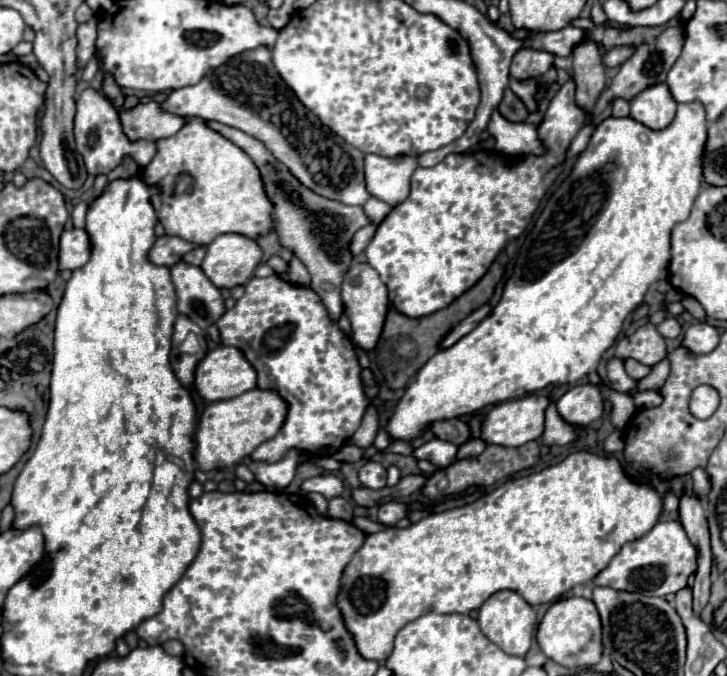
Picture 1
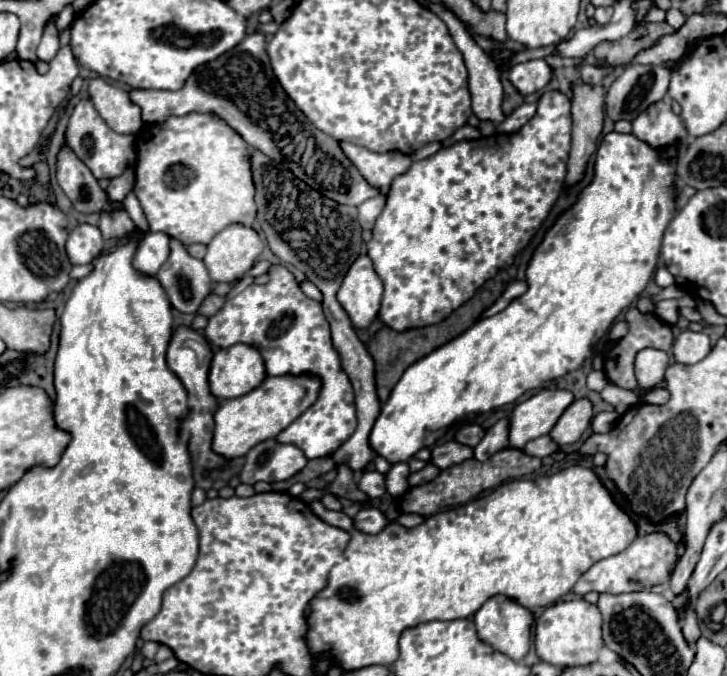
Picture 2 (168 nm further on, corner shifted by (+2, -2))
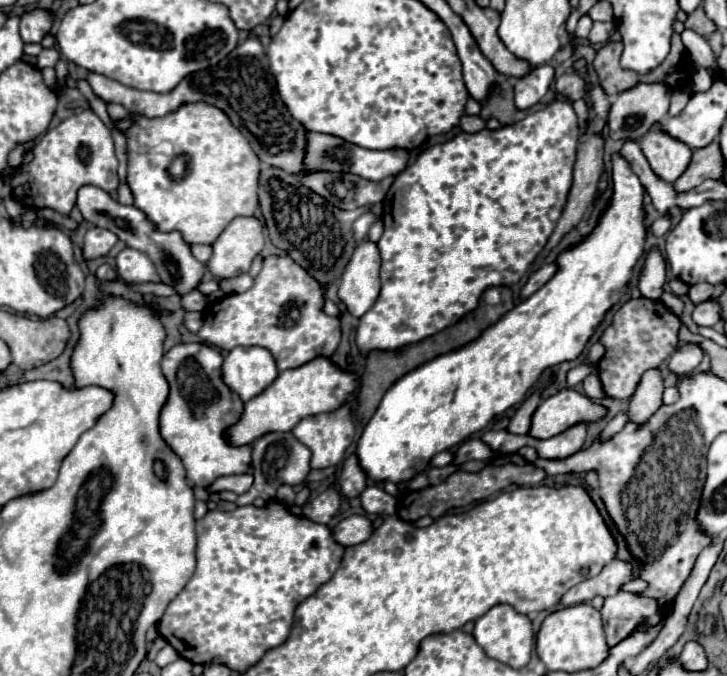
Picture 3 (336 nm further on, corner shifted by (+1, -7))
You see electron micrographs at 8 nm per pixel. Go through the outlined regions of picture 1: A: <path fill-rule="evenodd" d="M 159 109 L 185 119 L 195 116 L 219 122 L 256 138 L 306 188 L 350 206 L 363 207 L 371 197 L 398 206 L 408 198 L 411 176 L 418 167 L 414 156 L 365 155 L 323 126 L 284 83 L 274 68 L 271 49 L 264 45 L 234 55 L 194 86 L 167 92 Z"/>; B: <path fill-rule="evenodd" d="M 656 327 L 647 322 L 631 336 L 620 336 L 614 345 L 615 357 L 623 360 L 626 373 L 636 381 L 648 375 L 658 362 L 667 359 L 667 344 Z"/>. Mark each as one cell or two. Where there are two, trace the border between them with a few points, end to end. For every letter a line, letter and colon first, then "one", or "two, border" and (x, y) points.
A: two, border (364, 154), (364, 182), (371, 196)
B: two, border (623, 361), (627, 357), (631, 357), (642, 364), (651, 366)

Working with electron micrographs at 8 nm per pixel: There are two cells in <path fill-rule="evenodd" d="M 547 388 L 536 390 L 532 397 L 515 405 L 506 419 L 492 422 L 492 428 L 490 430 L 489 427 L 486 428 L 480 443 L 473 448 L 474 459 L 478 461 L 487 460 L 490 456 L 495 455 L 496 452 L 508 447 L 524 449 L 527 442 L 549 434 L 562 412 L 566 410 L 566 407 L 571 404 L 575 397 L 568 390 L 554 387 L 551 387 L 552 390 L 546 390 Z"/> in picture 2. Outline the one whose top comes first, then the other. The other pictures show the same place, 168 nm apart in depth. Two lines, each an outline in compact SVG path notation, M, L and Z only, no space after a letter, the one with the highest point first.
M548 387L540 388L533 393L533 396L523 402L515 405L507 416L508 420L508 441L509 447L524 449L527 442L531 442L534 438L549 434L556 424L562 412L575 399L568 390L557 389L551 387L552 390L546 390Z
M502 419L492 422L492 428L486 428L480 443L473 448L475 460L484 461L496 454L500 450L509 447L508 441L508 420Z

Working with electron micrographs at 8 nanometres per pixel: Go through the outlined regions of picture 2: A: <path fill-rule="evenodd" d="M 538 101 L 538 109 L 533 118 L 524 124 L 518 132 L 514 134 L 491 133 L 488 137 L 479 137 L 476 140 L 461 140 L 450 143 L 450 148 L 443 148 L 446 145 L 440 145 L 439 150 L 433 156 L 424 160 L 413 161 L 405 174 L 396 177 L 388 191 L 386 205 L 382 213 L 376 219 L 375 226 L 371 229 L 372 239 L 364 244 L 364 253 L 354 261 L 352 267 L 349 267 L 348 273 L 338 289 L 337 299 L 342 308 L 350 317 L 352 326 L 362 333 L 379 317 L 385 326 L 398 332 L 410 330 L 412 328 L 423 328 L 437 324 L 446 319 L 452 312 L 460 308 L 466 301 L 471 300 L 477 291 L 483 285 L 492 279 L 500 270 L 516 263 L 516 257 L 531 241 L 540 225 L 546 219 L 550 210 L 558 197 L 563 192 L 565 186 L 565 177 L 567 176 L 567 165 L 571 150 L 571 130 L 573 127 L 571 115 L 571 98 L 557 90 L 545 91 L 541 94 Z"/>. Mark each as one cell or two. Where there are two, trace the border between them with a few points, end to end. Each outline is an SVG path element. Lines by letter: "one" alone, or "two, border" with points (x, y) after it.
A: two, border (363, 253), (372, 262), (373, 270), (382, 282), (383, 291), (380, 299), (379, 316)

